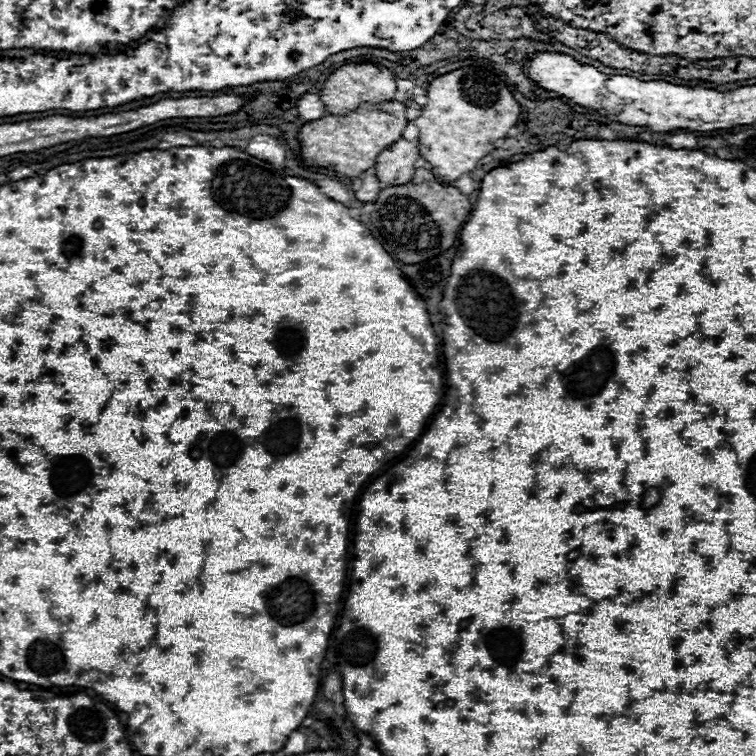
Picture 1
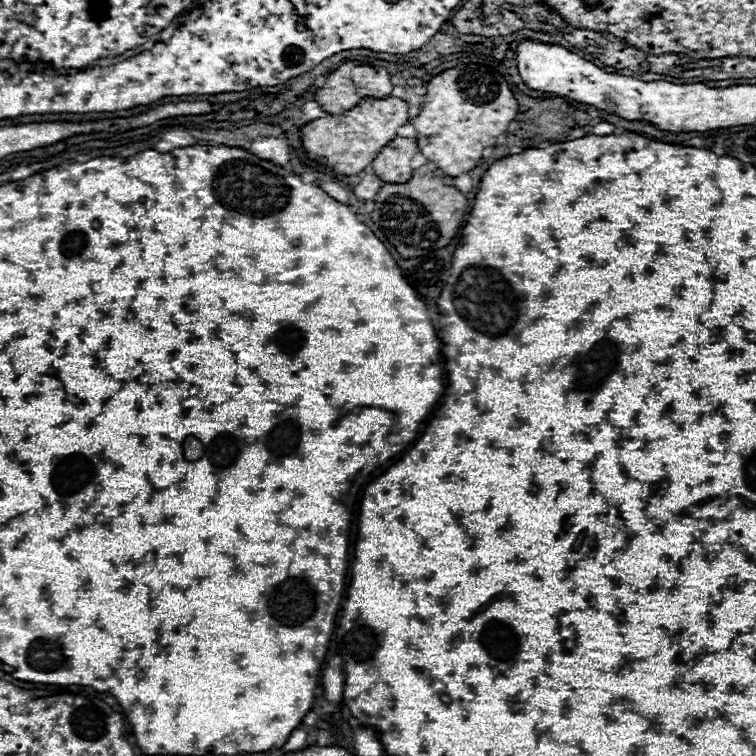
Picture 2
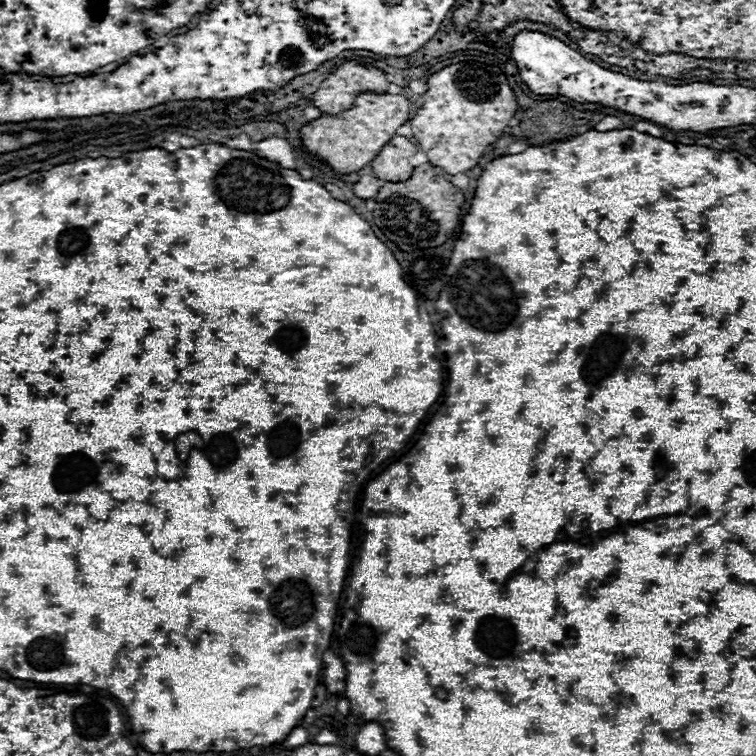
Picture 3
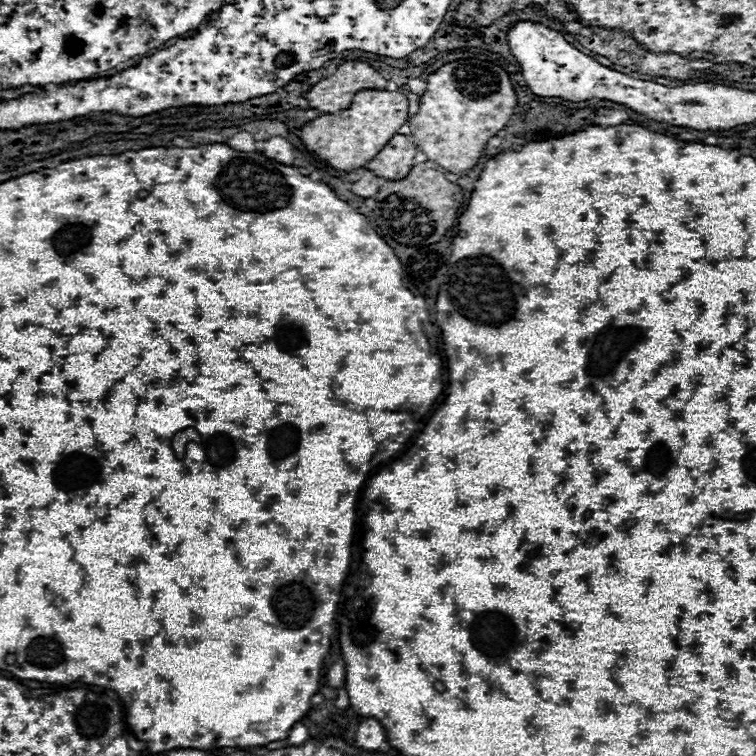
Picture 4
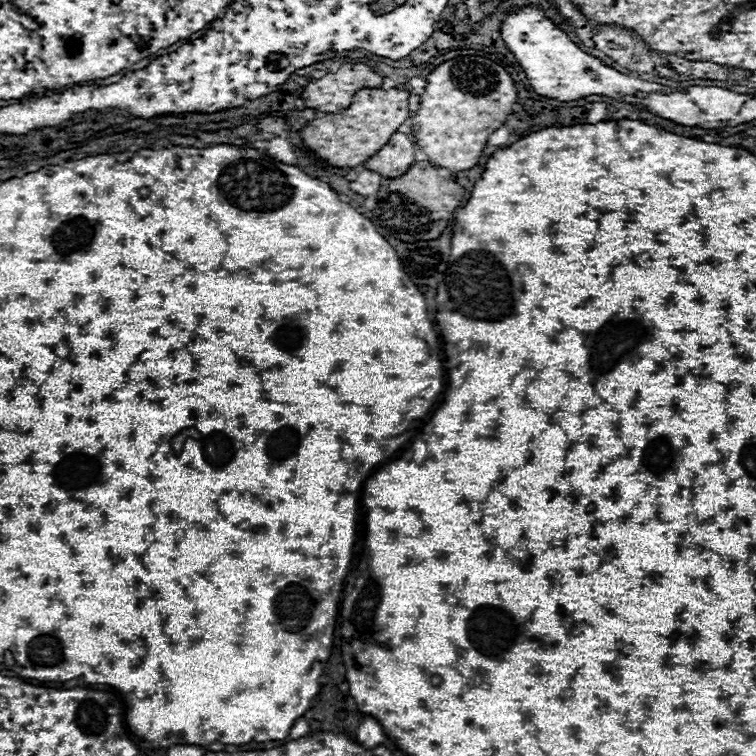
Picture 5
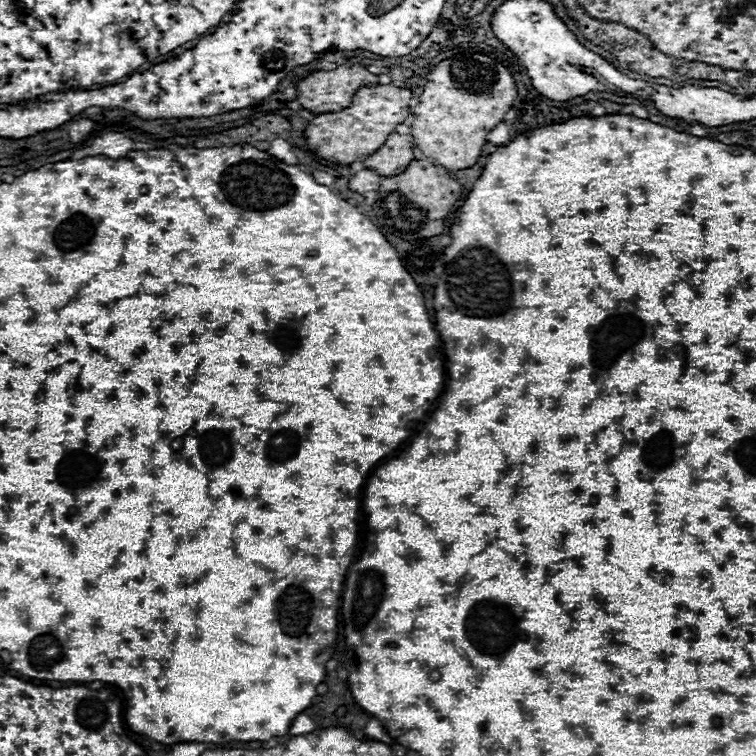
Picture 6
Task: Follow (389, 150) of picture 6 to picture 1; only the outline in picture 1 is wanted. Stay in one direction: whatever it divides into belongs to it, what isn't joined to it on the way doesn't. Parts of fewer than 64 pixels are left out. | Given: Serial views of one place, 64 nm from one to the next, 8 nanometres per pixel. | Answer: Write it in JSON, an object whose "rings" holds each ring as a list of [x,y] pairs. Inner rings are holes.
{"rings":[[[396,140],[378,154],[378,160],[374,164],[378,180],[388,186],[400,186],[410,182],[416,170],[414,162],[418,156],[418,140]]]}

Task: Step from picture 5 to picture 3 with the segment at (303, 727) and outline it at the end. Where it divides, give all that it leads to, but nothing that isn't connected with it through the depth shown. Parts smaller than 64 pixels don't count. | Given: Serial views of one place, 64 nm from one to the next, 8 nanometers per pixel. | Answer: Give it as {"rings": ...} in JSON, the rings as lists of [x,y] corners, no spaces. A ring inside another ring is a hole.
{"rings":[[[296,726],[296,728],[288,734],[284,748],[300,748],[300,746],[304,746],[306,742],[308,742],[308,732],[306,732],[306,728]]]}

